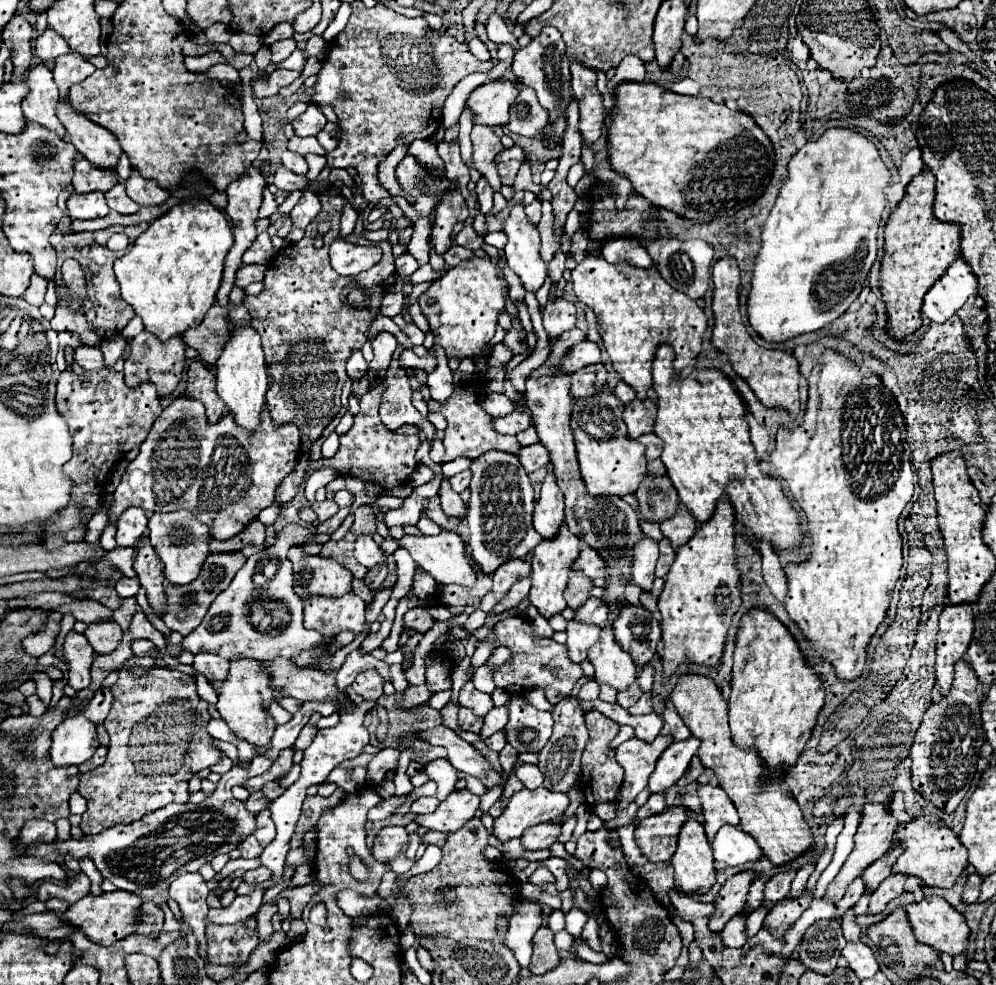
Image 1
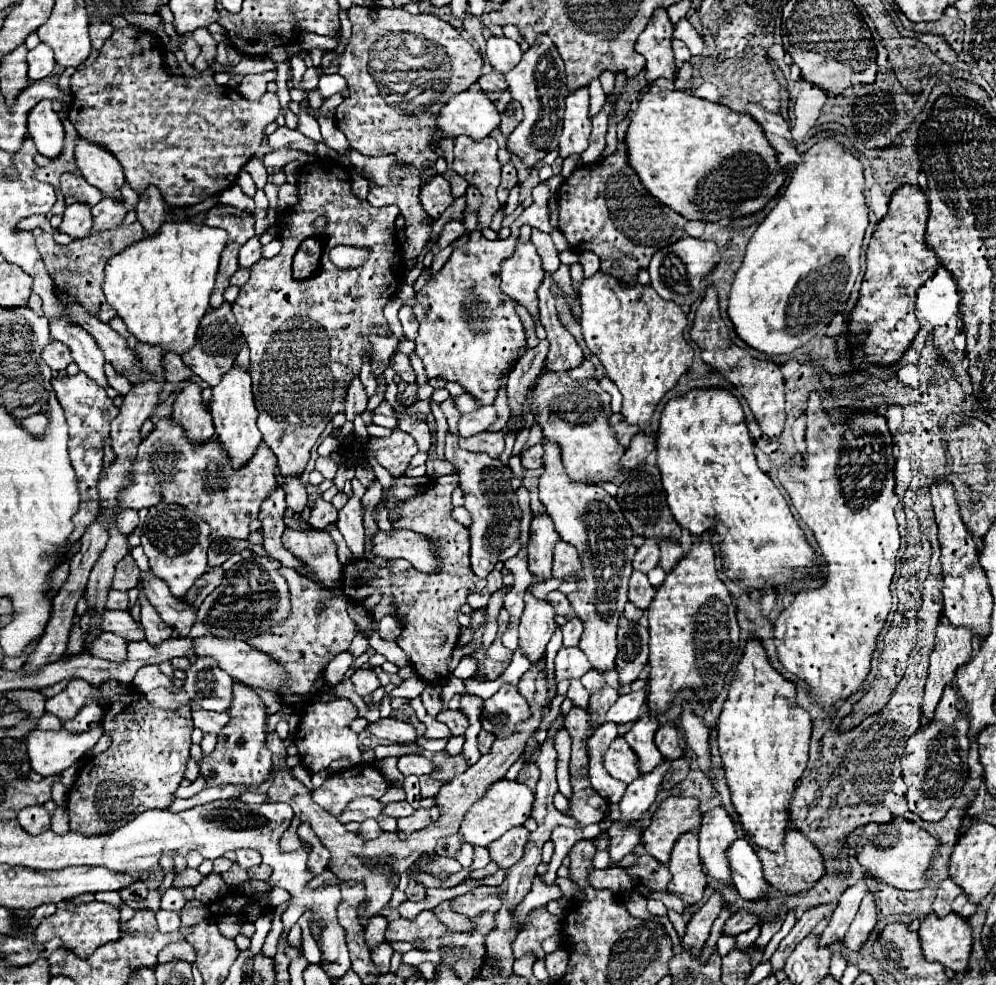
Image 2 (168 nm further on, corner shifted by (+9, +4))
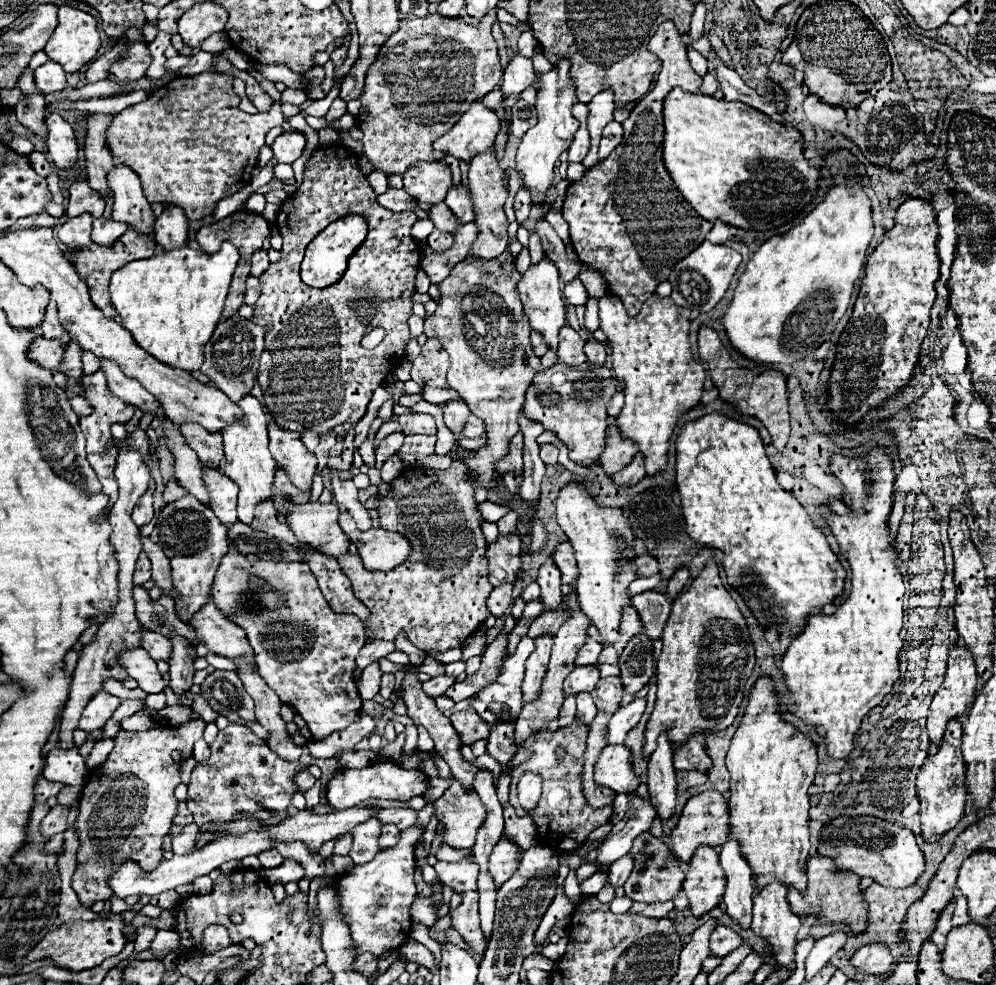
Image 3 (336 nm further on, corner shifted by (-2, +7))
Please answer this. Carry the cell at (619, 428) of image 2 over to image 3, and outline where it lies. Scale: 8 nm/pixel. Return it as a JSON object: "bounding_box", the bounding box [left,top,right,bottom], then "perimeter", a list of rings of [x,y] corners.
{"bounding_box":[600,424,638,474],"perimeter":[[[616,424],[608,426],[606,452],[602,452],[600,456],[600,464],[606,470],[606,474],[620,472],[624,466],[630,464],[636,452],[638,452],[638,444],[634,440],[626,440]]]}

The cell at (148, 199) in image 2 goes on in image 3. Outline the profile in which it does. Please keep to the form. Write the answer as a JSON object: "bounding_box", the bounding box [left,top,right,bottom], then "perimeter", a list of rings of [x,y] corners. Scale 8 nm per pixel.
{"bounding_box":[154,206,188,250],"perimeter":[[[172,206],[166,208],[154,222],[154,240],[164,250],[180,248],[188,242],[188,218],[182,208]]]}

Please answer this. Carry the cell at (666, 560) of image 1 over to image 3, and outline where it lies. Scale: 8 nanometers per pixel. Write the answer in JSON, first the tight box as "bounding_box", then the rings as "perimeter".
{"bounding_box":[638,554,658,576],"perimeter":[[[652,554],[638,556],[638,574],[640,576],[652,576],[658,574],[658,560]]]}

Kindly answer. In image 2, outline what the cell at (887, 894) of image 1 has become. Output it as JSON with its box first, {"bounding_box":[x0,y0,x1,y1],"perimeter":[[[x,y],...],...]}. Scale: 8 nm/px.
{"bounding_box":[843,895,877,951],"perimeter":[[[865,895],[865,899],[861,901],[861,907],[855,915],[855,921],[851,923],[847,935],[843,937],[843,945],[849,947],[851,951],[861,951],[863,945],[867,943],[873,927],[877,923],[877,917],[875,917],[875,901],[873,901],[873,895]]]}

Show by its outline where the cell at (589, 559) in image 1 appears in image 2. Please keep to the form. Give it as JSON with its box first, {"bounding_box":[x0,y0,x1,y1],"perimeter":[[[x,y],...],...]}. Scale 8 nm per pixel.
{"bounding_box":[553,541,579,579],"perimeter":[[[559,541],[553,551],[553,577],[563,579],[567,575],[575,575],[579,571],[579,555],[575,553],[575,547],[567,545],[565,541]]]}

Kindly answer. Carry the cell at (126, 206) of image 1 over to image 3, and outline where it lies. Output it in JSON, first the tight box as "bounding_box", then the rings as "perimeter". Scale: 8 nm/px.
{"bounding_box":[92,218,128,246],"perimeter":[[[96,218],[92,240],[102,246],[110,246],[114,240],[118,240],[128,230],[126,222],[116,222],[114,218]]]}

